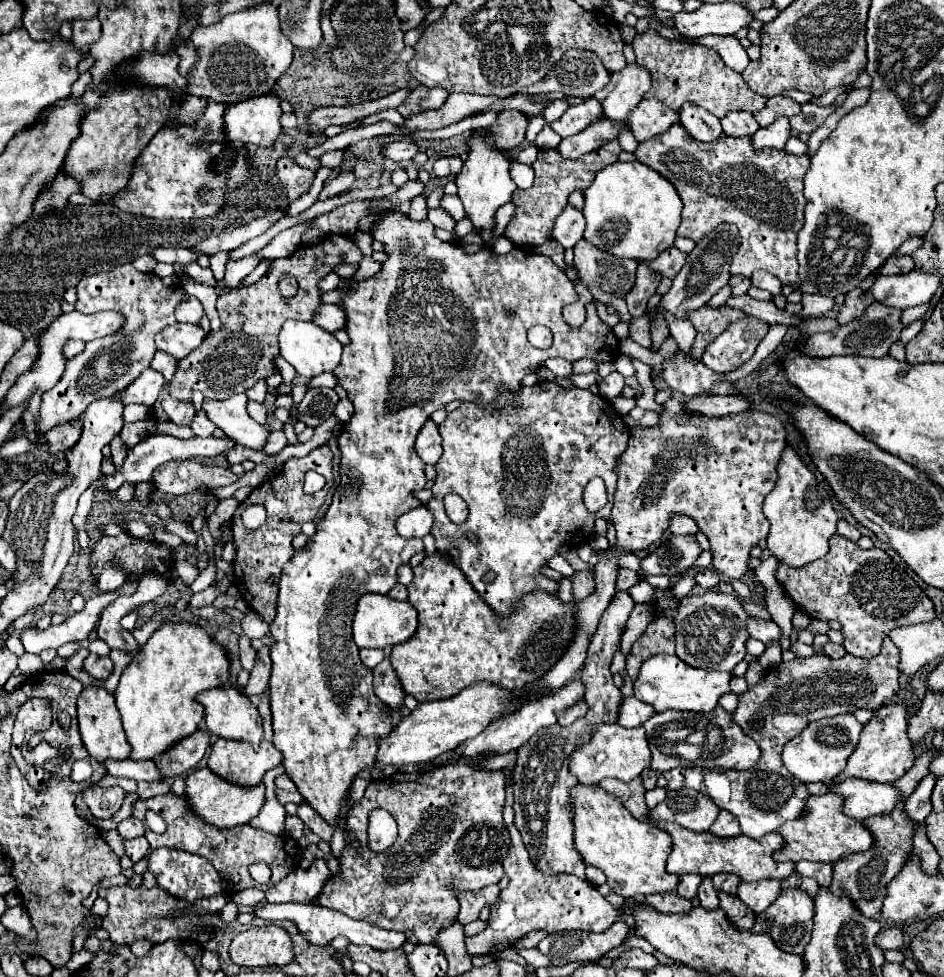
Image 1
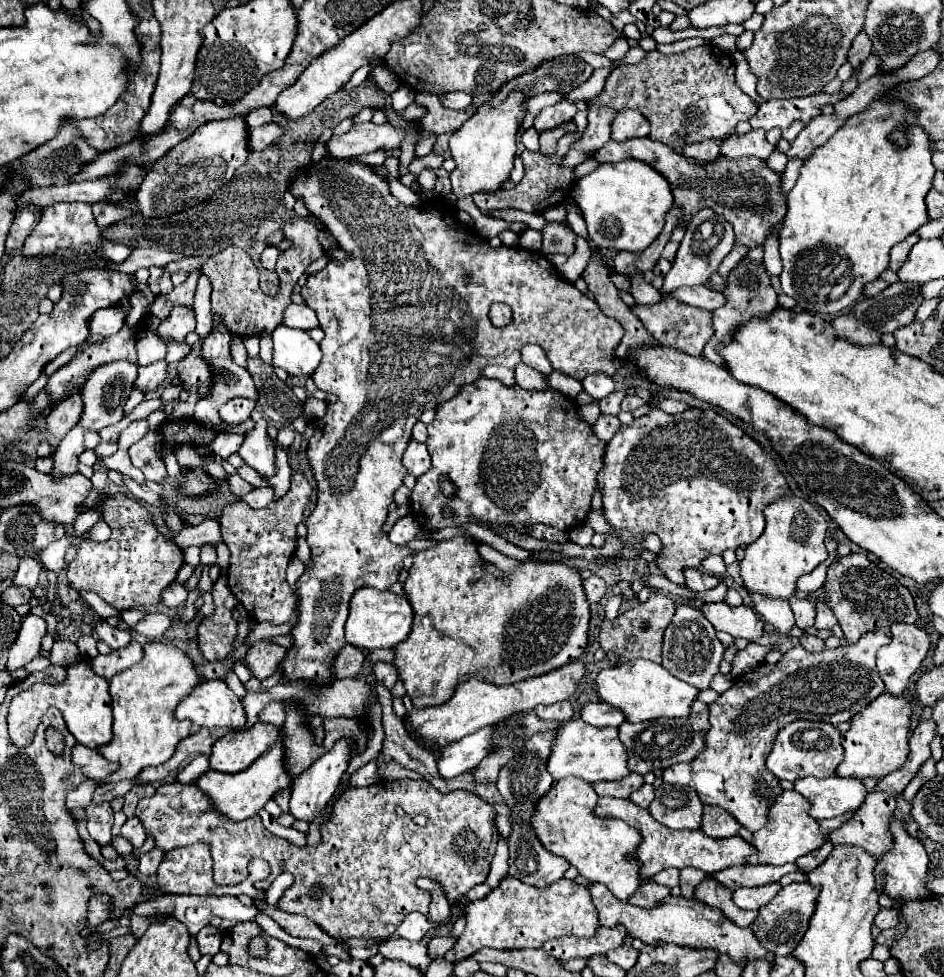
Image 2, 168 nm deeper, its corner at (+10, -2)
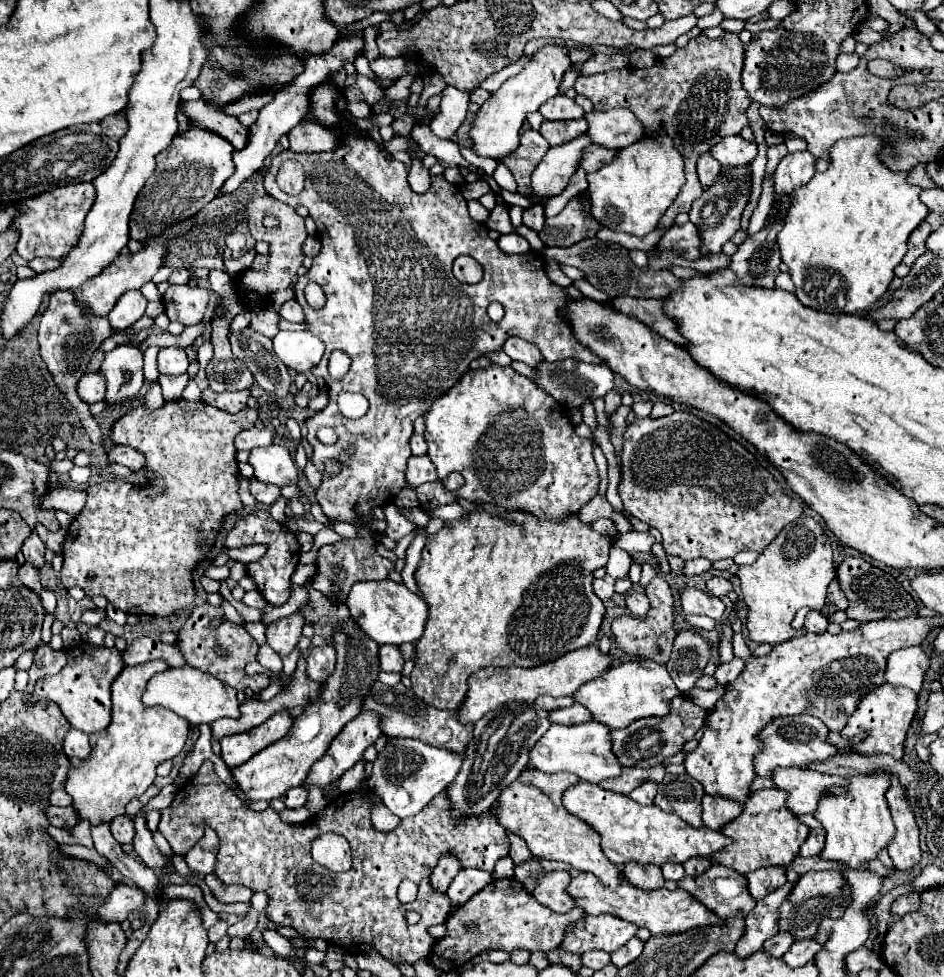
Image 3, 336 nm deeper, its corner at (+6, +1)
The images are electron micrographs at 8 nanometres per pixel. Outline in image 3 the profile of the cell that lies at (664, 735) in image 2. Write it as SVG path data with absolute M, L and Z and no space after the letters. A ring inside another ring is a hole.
M676 696L672 702L672 712L664 718L642 718L638 722L632 722L628 728L612 730L612 742L614 742L614 754L618 754L618 760L622 760L622 766L640 766L640 768L652 768L660 764L660 760L678 754L688 740L694 738L694 734L702 728L706 718L706 710L696 706L686 696Z

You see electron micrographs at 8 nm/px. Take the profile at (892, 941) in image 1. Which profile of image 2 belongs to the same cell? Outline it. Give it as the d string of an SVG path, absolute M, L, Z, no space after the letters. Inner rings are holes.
M880 909L880 913L874 919L874 925L878 929L892 929L898 925L898 909Z

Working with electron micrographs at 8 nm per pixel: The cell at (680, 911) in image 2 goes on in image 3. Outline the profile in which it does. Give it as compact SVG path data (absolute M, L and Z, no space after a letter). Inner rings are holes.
M580 874L578 878L572 878L570 886L568 886L568 894L592 916L600 916L600 914L612 914L612 916L620 916L632 924L636 924L638 928L646 928L650 930L650 934L680 934L692 928L702 928L702 926L722 926L722 918L716 916L712 910L708 910L702 902L698 902L692 894L688 894L686 890L656 890L656 892L640 892L634 890L634 886L630 886L628 882L624 882L618 890L608 890L594 874Z

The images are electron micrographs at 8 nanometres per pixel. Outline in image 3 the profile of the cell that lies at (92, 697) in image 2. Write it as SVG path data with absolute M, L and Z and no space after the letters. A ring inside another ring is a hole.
M80 644L72 650L68 650L68 664L64 670L56 676L48 676L36 682L34 692L30 696L30 702L38 700L50 700L56 702L66 716L66 720L72 724L72 728L82 730L86 734L94 734L100 730L106 730L106 726L112 720L112 700L110 700L110 686L114 678L122 672L122 658L116 648L106 646L90 646Z

